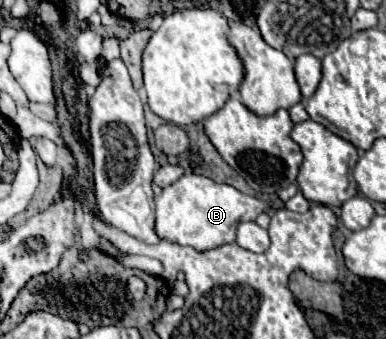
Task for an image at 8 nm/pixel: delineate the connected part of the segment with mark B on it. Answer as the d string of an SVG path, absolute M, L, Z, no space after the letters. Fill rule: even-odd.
M184 174L174 184L162 188L156 196L156 224L154 230L160 240L192 246L198 252L236 242L236 228L244 220L256 220L264 212L264 202L238 192L234 186L216 184L200 174Z

